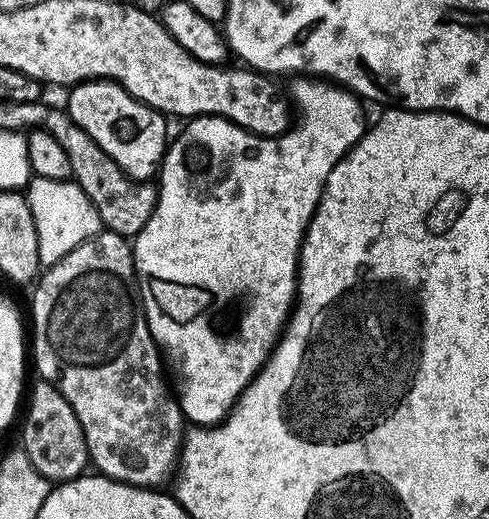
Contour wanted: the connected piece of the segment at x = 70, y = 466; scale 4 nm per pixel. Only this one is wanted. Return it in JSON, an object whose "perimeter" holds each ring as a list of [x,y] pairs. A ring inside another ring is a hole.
{"perimeter":[[[43,379],[38,381],[30,395],[20,445],[35,470],[52,483],[72,481],[83,476],[87,470],[85,467],[90,463],[85,433],[73,408],[55,385]]]}

